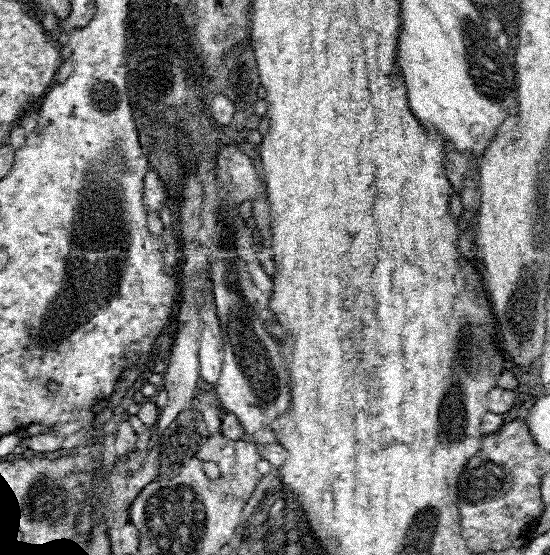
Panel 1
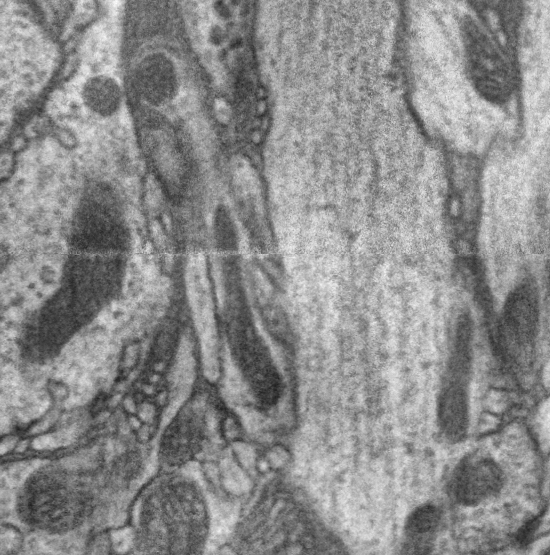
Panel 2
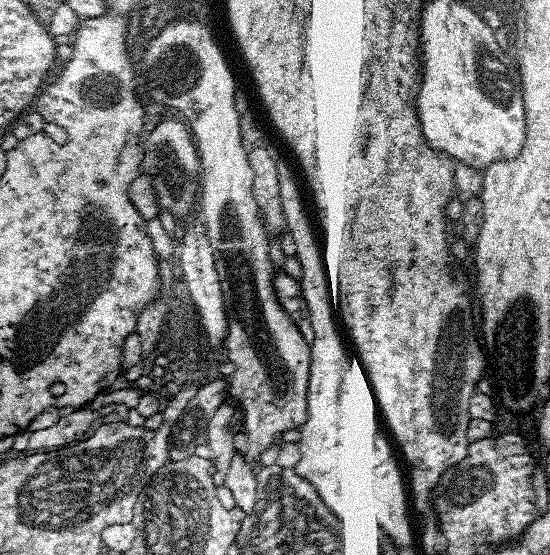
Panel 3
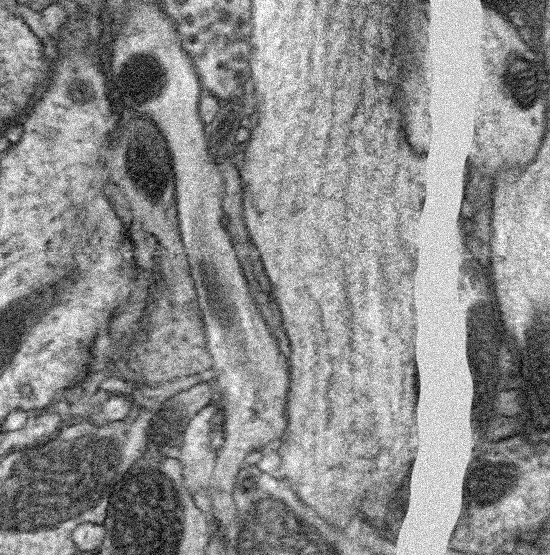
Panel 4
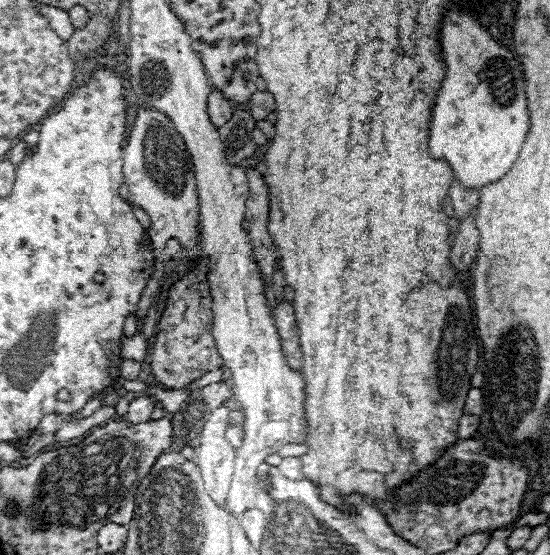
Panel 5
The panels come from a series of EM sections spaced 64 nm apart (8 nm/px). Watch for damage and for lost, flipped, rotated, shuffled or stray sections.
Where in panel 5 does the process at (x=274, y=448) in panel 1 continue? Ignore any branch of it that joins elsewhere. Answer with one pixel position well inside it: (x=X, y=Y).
(x=291, y=467)

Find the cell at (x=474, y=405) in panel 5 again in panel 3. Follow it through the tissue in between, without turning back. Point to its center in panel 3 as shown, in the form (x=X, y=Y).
(x=481, y=407)

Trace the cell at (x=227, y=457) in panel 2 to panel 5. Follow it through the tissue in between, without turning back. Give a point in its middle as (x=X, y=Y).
(x=254, y=523)

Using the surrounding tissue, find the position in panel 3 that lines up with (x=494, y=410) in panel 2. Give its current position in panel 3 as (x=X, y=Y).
(x=488, y=416)

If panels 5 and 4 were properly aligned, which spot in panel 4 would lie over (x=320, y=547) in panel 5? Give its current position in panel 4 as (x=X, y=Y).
(x=301, y=546)

